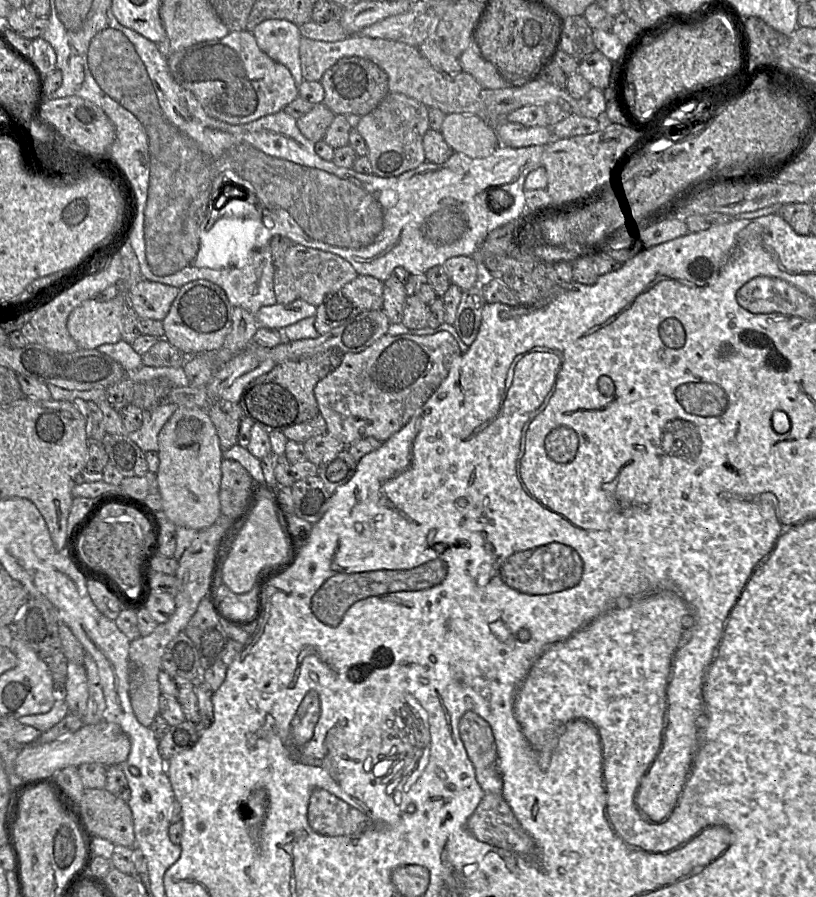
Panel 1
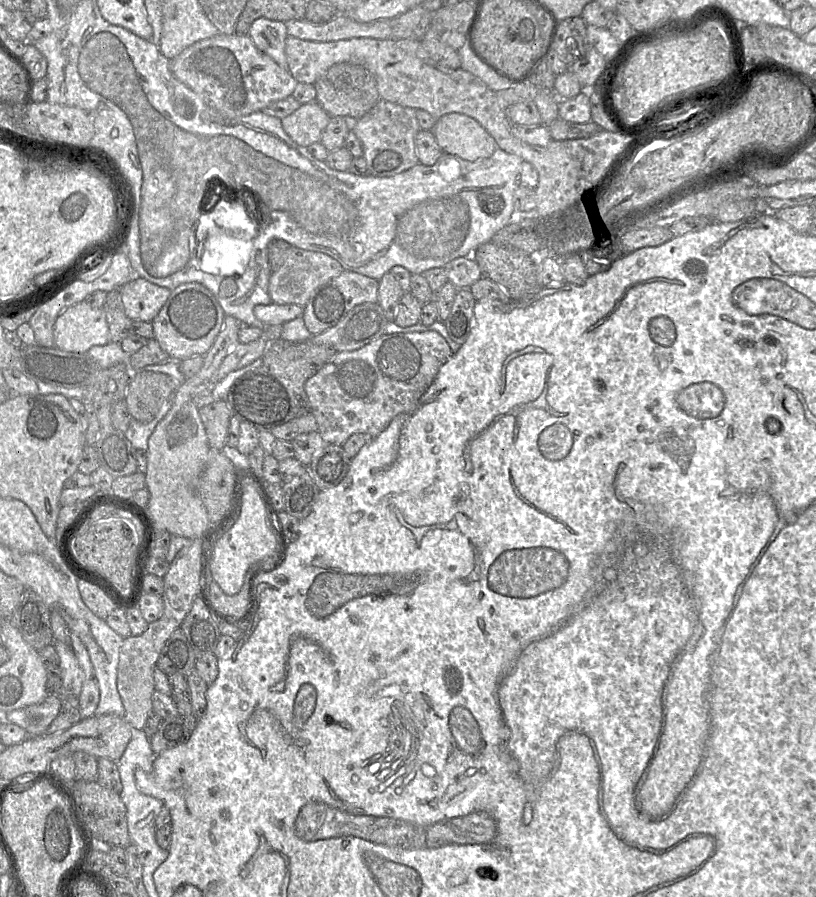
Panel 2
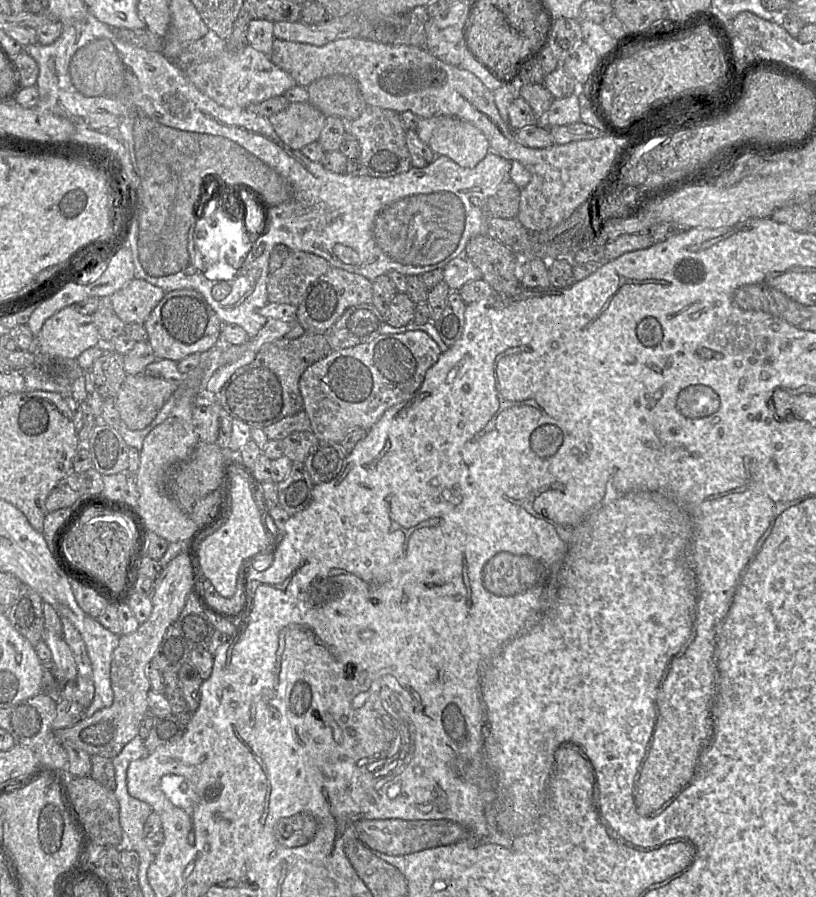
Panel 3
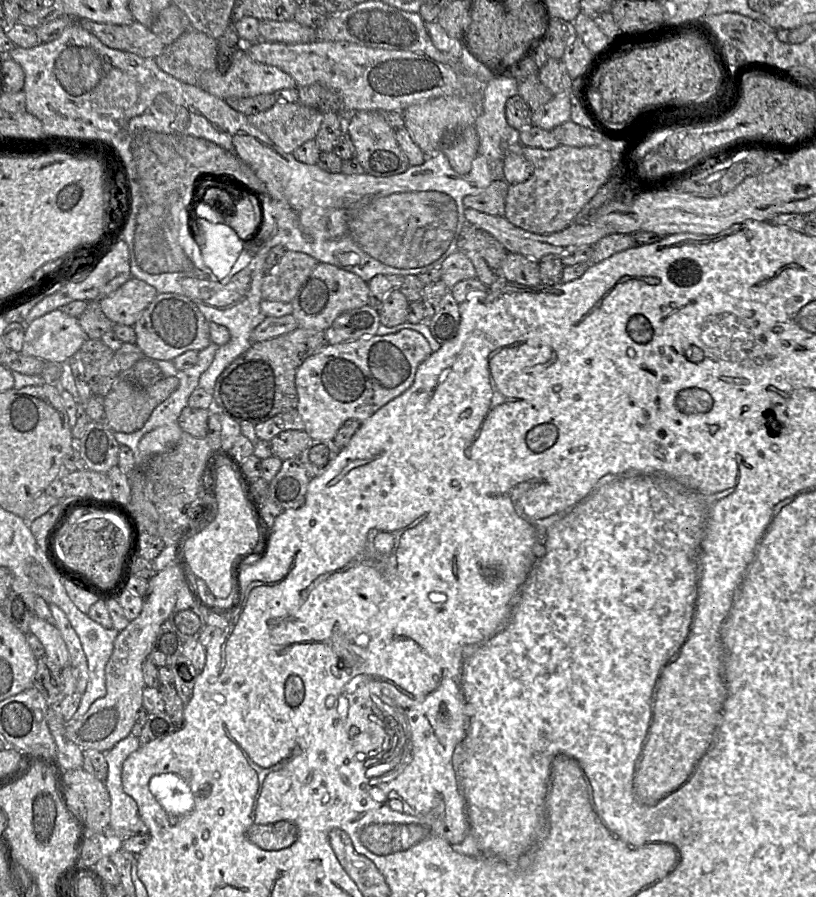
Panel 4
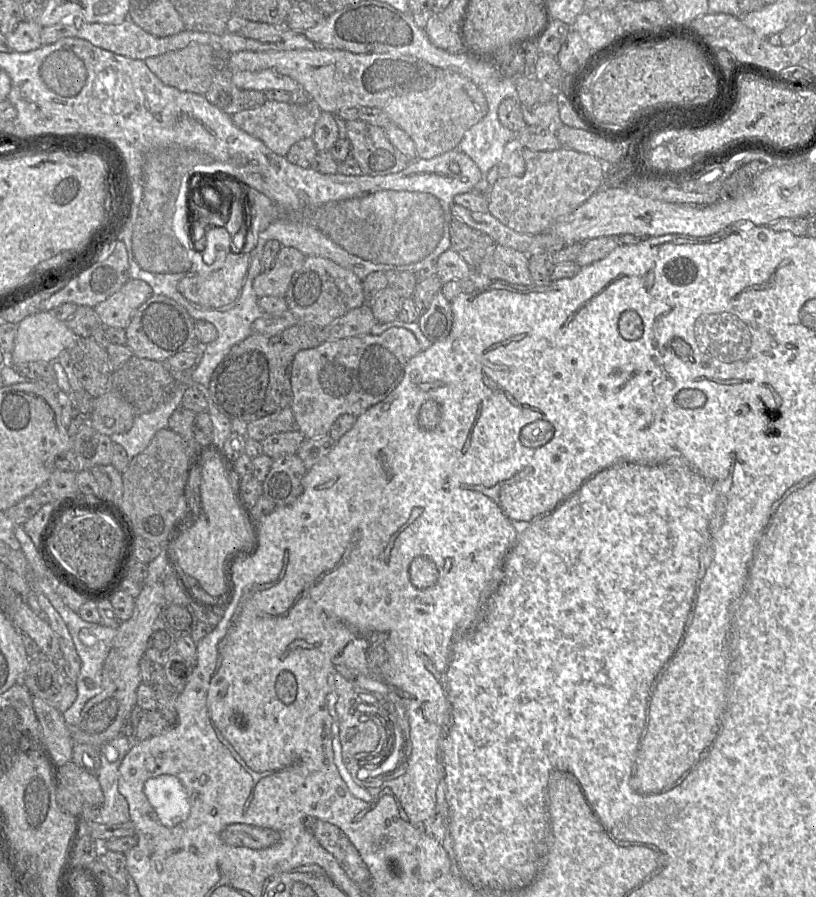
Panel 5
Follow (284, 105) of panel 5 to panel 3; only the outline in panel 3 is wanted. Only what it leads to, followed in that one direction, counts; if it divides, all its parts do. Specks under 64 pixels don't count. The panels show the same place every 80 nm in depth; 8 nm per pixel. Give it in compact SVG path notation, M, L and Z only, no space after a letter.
M308 102L289 103L288 106L277 114L270 116L276 134L291 149L300 150L305 145L319 139L324 127L326 116Z

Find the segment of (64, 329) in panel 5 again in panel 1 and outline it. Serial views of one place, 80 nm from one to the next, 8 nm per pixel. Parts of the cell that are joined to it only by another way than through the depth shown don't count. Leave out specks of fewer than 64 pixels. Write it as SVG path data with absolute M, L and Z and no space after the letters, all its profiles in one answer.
M126 293L109 301L88 299L68 316L67 330L79 350L96 349L121 340L121 322L126 315Z

